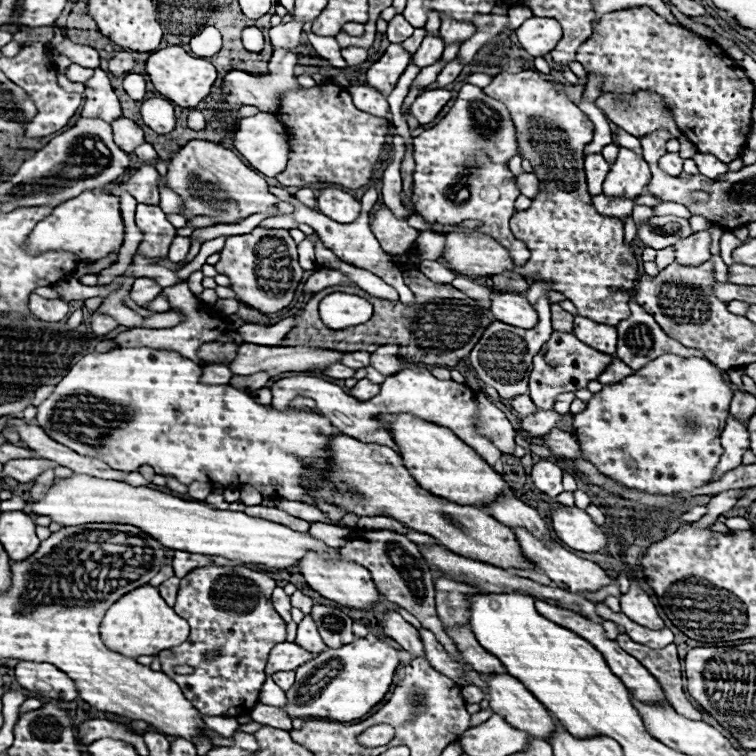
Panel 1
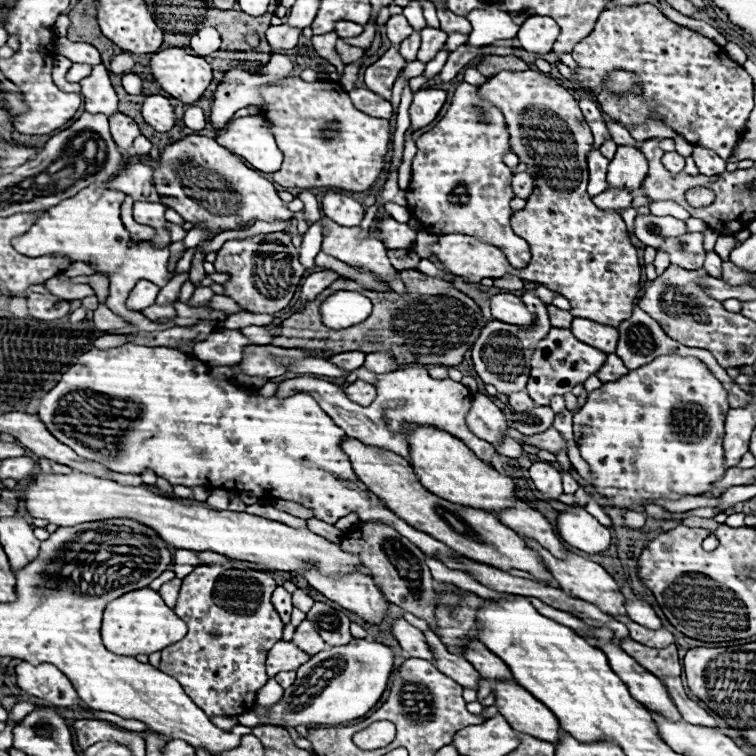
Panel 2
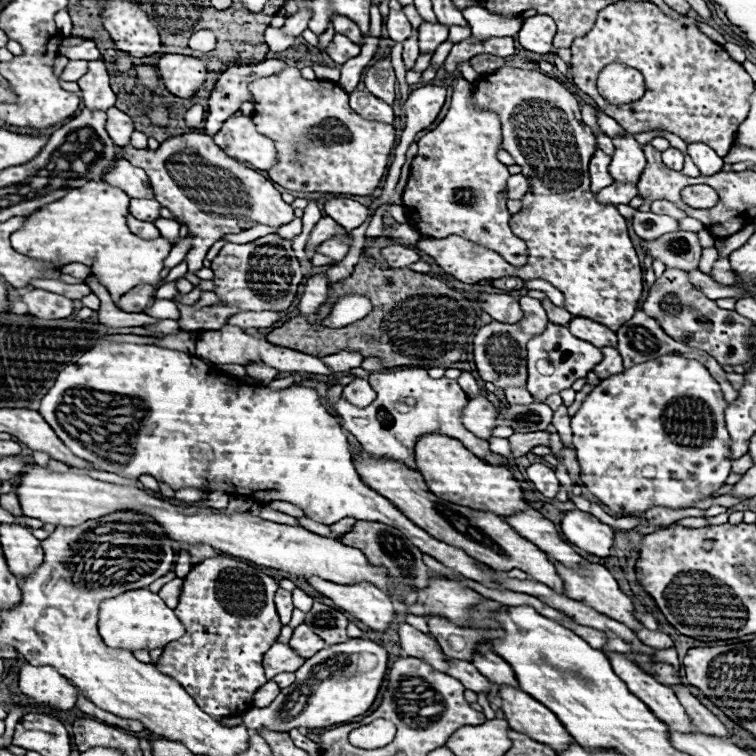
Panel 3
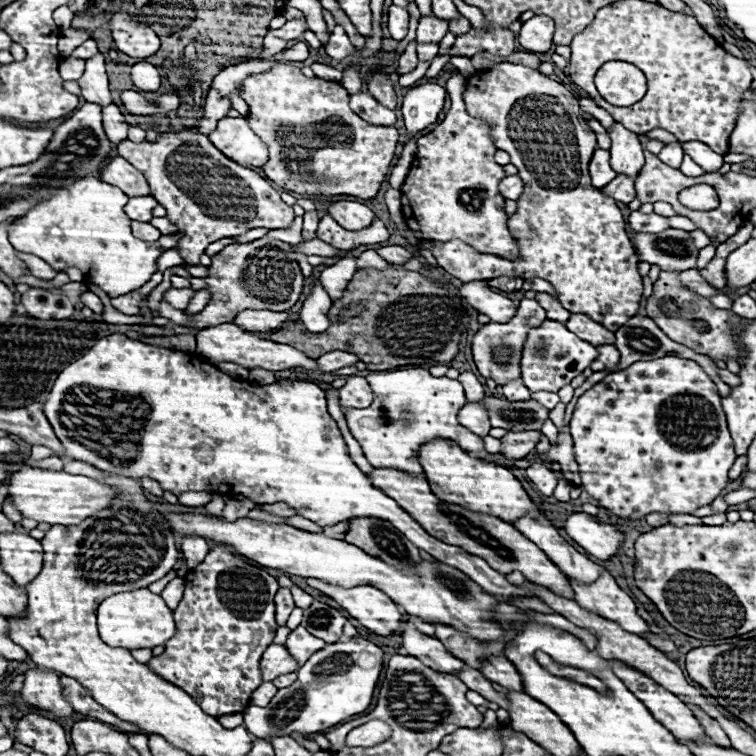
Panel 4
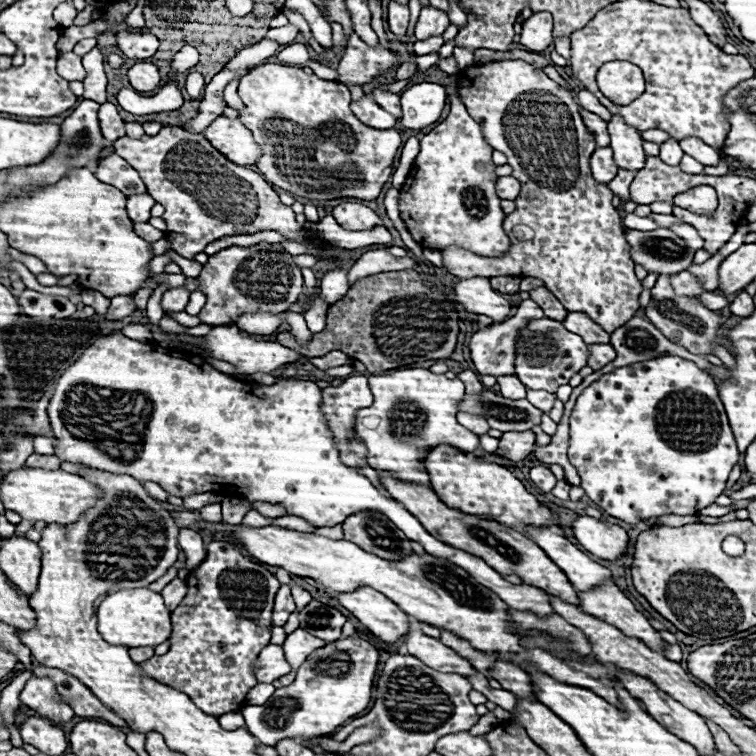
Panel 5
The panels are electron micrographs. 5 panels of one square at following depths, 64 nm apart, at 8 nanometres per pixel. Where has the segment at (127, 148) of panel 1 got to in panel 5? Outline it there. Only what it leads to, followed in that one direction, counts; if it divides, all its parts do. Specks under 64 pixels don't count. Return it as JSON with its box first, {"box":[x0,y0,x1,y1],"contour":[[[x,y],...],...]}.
{"box":[98,102,126,142],"contour":[[[104,102],[98,110],[98,118],[100,118],[100,128],[106,140],[114,142],[118,140],[122,134],[126,134],[124,130],[124,120],[118,116],[118,108],[110,102]]]}

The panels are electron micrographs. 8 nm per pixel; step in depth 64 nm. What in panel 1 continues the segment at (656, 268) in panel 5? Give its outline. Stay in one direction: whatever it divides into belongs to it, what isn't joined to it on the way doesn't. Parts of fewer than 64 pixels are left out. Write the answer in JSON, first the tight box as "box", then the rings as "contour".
{"box":[674,232,710,266],"contour":[[[694,232],[688,238],[680,240],[674,244],[674,260],[682,266],[696,266],[700,262],[706,262],[710,258],[710,234],[704,232]]]}

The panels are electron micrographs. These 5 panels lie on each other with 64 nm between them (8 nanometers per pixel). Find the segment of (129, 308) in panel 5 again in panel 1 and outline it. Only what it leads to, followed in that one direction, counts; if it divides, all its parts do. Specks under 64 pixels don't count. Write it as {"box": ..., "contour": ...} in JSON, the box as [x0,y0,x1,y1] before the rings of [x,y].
{"box":[130,278,162,306],"contour":[[[136,278],[134,286],[132,286],[132,292],[130,292],[130,298],[138,304],[138,306],[148,306],[158,294],[162,292],[162,286],[158,286],[154,280],[150,278]]]}

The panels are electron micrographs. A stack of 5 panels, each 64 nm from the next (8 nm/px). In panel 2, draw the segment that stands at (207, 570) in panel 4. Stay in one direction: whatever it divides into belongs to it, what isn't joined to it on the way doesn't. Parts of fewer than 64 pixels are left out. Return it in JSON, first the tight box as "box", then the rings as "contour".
{"box":[158,560,284,716],"contour":[[[228,560],[224,564],[196,566],[190,574],[190,580],[182,580],[174,612],[184,618],[188,634],[180,642],[162,650],[162,660],[158,668],[166,674],[172,674],[184,686],[194,704],[200,706],[208,716],[238,716],[252,710],[258,690],[268,682],[264,670],[266,652],[282,638],[284,628],[284,622],[270,602],[276,586],[278,584],[270,574],[252,570],[246,566],[246,562],[236,560]]]}

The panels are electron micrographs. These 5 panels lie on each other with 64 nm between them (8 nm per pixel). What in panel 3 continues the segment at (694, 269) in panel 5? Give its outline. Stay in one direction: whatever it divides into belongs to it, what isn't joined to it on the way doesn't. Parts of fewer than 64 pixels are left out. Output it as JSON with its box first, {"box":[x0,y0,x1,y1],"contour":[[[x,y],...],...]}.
{"box":[710,256,736,286],"contour":[[[722,256],[716,260],[716,264],[714,264],[710,276],[716,278],[716,282],[724,282],[724,286],[736,284],[736,274],[734,274],[728,258],[722,258]]]}

